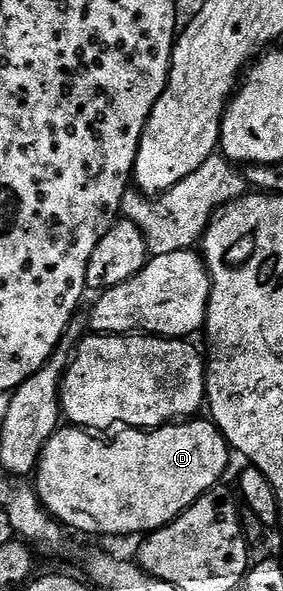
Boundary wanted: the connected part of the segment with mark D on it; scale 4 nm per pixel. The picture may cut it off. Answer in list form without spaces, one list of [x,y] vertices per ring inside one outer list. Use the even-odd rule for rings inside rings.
[[[189,418],[183,422],[173,422],[165,424],[162,428],[155,430],[124,430],[117,440],[95,440],[91,431],[78,428],[75,426],[61,427],[50,438],[50,442],[46,442],[46,446],[40,455],[40,462],[36,466],[34,473],[34,487],[36,497],[41,504],[47,508],[50,515],[56,517],[61,524],[69,529],[80,532],[97,532],[100,536],[136,536],[139,532],[143,534],[151,534],[159,531],[160,528],[167,528],[173,524],[175,520],[192,505],[196,504],[200,498],[209,495],[213,491],[212,488],[224,475],[228,472],[228,456],[230,457],[230,449],[228,447],[228,439],[220,433],[220,427],[212,423],[211,419]]]

